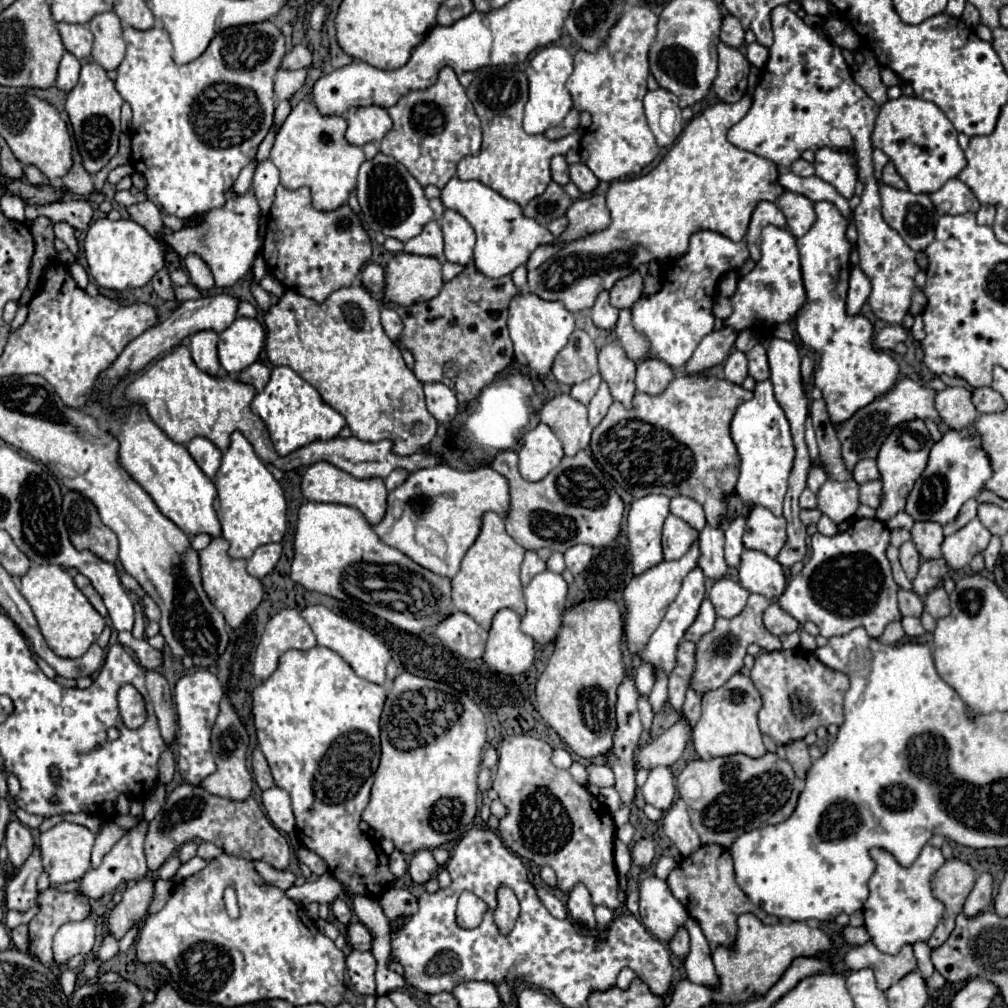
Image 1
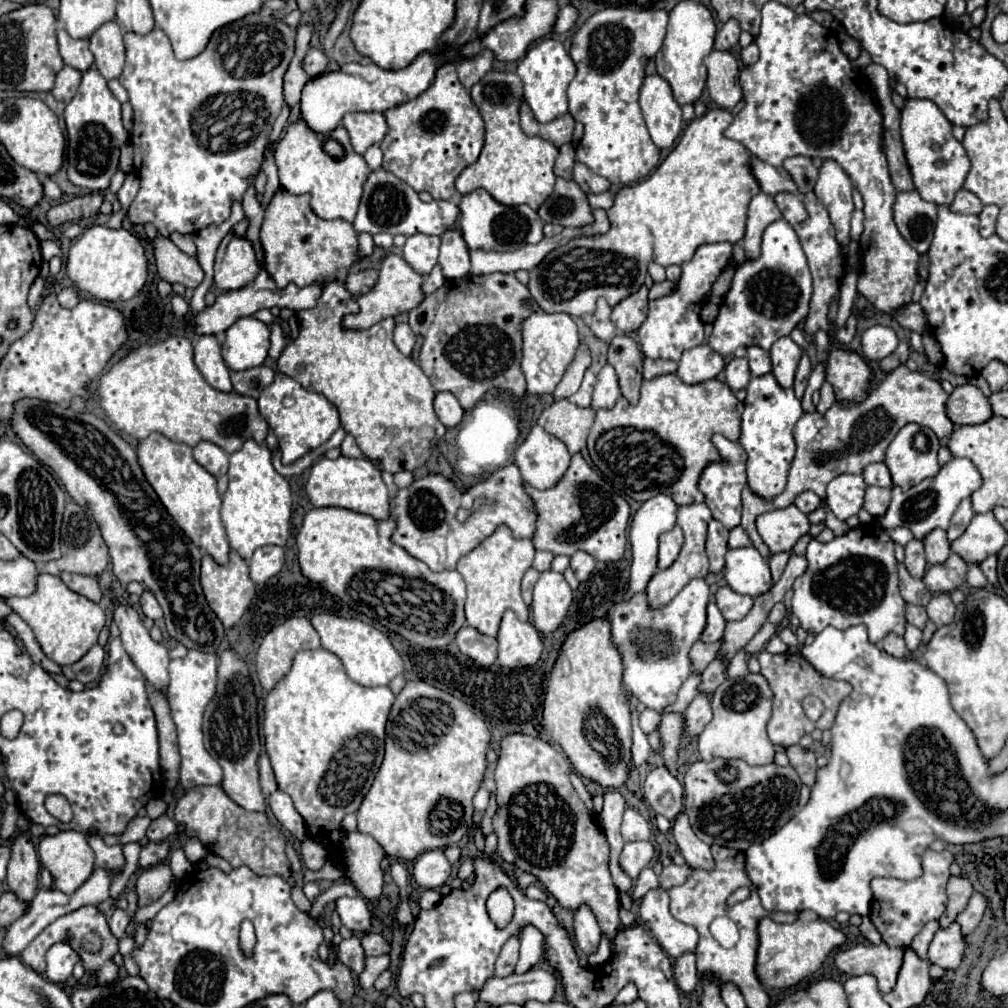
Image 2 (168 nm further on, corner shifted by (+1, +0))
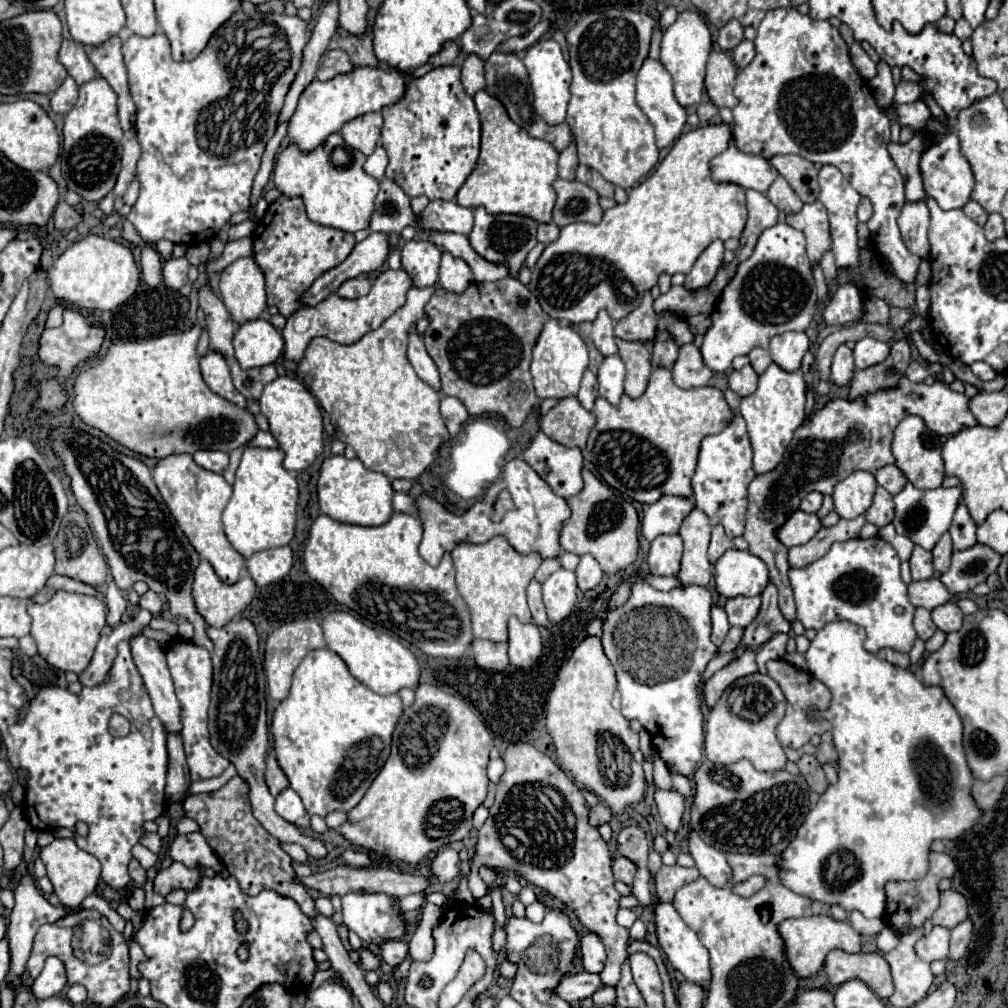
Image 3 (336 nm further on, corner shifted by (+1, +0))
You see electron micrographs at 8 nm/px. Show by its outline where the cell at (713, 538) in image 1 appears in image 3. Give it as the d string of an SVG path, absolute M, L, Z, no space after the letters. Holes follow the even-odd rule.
M721 524L715 526L713 534L711 534L711 544L709 544L709 562L715 564L723 556L723 552L729 550L729 548L733 548L731 538L725 534L725 530L723 530Z

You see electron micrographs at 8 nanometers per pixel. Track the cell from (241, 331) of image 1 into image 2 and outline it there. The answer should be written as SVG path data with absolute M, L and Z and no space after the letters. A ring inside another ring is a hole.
M253 316L239 318L223 342L223 360L231 370L247 370L261 366L267 358L271 340L269 326Z

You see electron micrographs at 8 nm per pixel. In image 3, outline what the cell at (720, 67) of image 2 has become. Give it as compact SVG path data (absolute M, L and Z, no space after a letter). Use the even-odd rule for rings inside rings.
M713 50L709 54L707 62L707 76L705 76L705 88L711 98L711 102L717 108L735 108L737 100L733 96L733 86L735 86L735 76L737 76L737 66L731 60L727 52Z

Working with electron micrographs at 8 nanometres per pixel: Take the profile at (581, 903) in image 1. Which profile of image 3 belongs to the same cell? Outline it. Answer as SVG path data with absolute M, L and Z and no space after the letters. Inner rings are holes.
M585 932L581 938L581 956L587 972L601 972L605 964L605 948L595 932Z

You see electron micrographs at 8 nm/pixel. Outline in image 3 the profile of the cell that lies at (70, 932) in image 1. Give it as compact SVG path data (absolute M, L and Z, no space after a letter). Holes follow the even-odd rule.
M49 956L45 960L45 968L39 978L31 984L31 990L37 998L49 998L59 994L67 986L67 974L63 968L63 962L57 956Z

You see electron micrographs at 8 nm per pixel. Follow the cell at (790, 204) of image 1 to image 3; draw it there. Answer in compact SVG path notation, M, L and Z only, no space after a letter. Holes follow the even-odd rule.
M779 176L771 188L767 190L767 198L785 214L791 212L799 212L799 208L803 208L803 202L799 200L799 196L795 194L795 190L787 184L787 180L783 176Z

